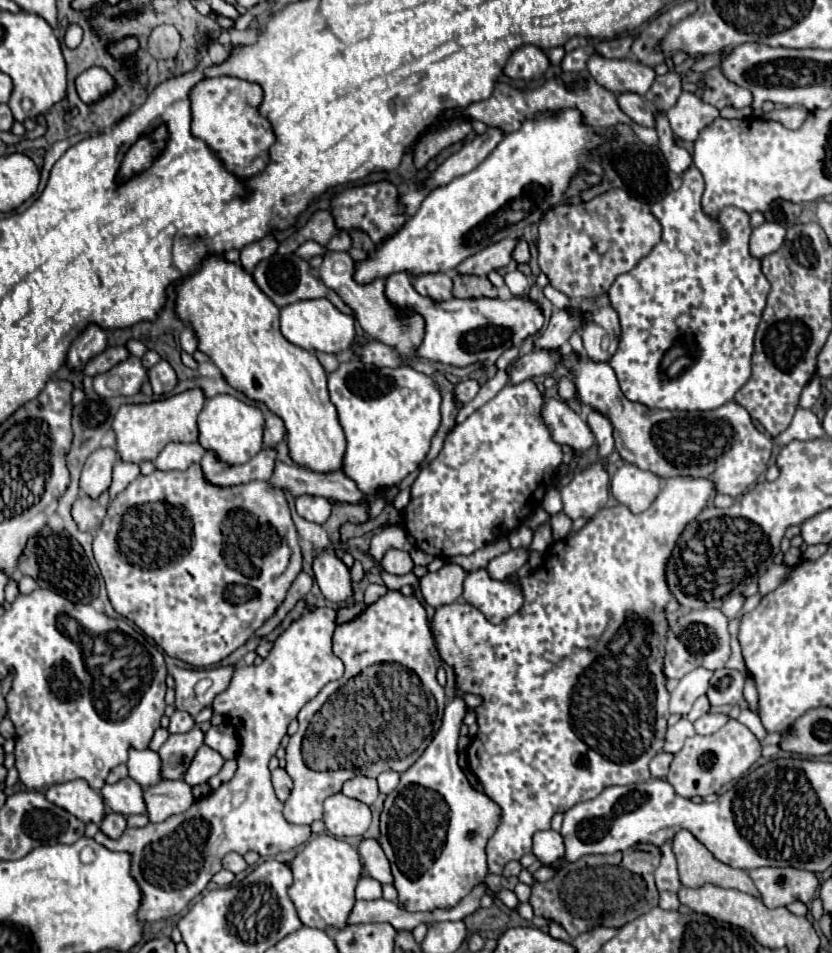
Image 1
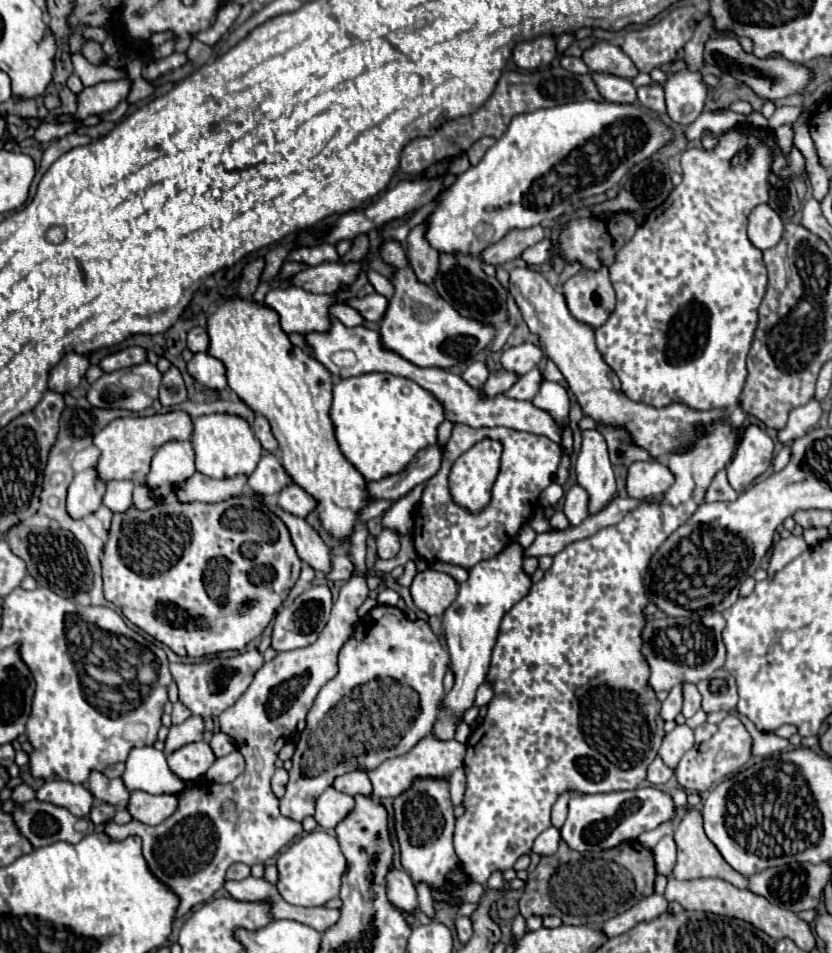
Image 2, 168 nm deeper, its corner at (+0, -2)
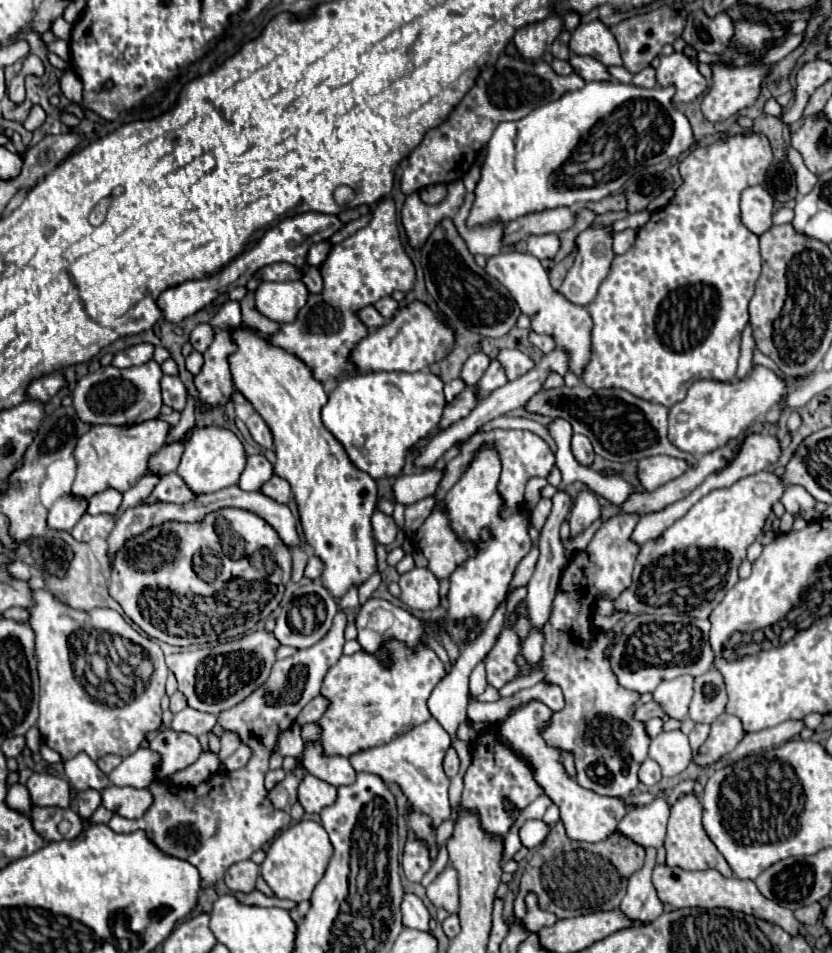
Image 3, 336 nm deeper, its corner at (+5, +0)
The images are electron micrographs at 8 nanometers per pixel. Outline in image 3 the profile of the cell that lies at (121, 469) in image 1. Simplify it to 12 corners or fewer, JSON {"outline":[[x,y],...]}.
{"outline":[[105,489],[89,497],[87,513],[117,515],[123,495]]}

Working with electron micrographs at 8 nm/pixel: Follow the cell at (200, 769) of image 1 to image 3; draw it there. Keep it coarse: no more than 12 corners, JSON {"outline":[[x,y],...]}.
{"outline":[[171,729],[149,749],[163,759],[163,779],[193,765],[203,753],[197,737]]}

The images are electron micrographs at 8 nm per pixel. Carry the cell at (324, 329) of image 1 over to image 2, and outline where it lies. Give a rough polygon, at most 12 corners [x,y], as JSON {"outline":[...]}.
{"outline":[[288,285],[264,305],[286,333],[326,331],[330,295]]}

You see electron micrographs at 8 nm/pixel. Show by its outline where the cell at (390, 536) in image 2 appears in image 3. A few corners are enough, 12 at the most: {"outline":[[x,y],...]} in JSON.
{"outline":[[375,511],[373,537],[381,545],[395,541],[393,517]]}

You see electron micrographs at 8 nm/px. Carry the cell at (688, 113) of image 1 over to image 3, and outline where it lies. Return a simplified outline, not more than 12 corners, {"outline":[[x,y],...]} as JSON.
{"outline":[[683,53],[661,57],[657,83],[675,87],[673,103],[689,103],[707,89]]}

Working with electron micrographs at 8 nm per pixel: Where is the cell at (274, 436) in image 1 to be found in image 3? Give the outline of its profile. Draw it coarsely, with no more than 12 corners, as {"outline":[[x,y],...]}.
{"outline":[[261,415],[247,419],[251,437],[265,449],[273,449],[273,437]]}

